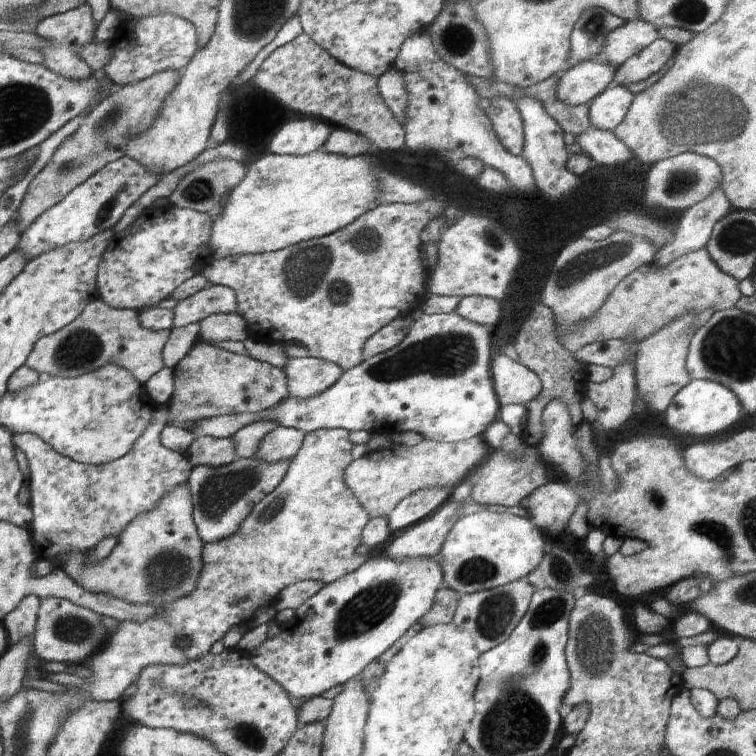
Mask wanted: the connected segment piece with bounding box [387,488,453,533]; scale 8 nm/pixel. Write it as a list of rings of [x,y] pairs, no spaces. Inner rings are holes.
[[[424,489],[403,498],[387,517],[389,531],[400,532],[407,529],[431,514],[448,498],[452,497],[450,489]]]

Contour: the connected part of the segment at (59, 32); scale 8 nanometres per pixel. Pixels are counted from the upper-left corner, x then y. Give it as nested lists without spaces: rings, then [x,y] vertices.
[[[87,4],[65,13],[58,13],[43,18],[34,30],[36,34],[47,40],[47,44],[41,49],[44,55],[42,65],[56,74],[75,81],[82,81],[94,76],[90,67],[79,57],[77,50],[82,45],[94,40],[97,26],[93,19],[91,8]]]

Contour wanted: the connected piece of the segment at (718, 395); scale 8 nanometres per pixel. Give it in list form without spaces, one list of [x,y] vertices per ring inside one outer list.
[[[694,379],[673,396],[664,412],[664,424],[686,438],[712,438],[726,432],[740,416],[744,416],[740,401],[731,390],[714,381]]]

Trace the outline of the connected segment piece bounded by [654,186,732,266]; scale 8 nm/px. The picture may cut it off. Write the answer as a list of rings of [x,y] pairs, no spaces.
[[[721,186],[708,198],[685,210],[675,228],[675,239],[657,250],[654,262],[662,266],[681,254],[704,247],[710,238],[713,224],[732,210]]]

